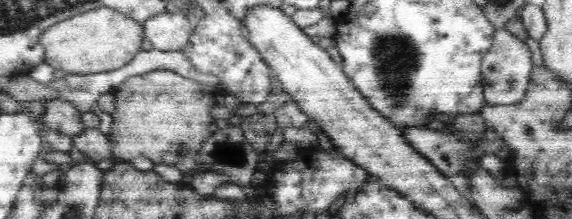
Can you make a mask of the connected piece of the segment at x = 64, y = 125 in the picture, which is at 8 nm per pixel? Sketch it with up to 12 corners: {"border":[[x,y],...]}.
{"border":[[45,101],[46,126],[73,137],[84,129],[71,102]]}

